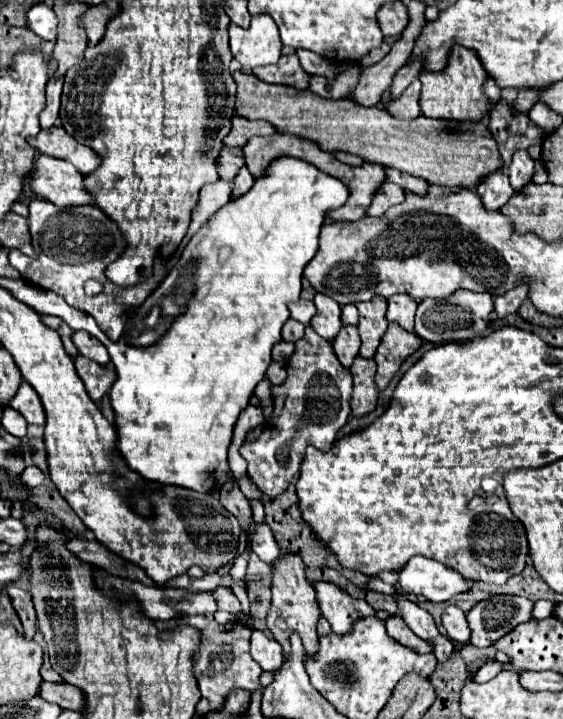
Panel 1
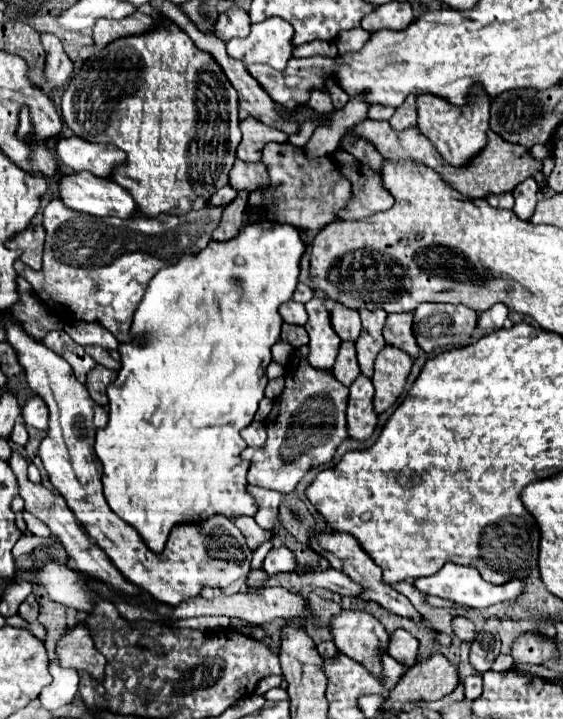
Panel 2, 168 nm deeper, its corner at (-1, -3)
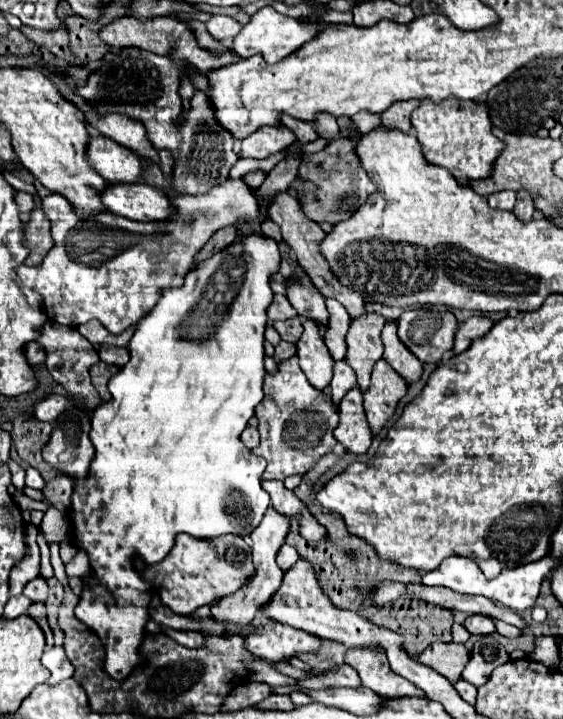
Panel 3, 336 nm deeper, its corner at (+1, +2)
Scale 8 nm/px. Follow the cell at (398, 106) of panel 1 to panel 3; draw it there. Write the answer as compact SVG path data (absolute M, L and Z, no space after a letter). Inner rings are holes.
M401 101L401 103L393 103L393 107L389 107L389 111L381 113L381 123L387 127L397 127L401 131L409 131L411 129L411 111L419 107L419 101Z

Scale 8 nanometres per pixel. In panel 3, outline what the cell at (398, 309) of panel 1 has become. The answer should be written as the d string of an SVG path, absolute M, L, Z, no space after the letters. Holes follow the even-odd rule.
M387 323L381 339L385 343L385 355L383 359L405 379L407 385L413 385L421 379L423 375L423 363L419 363L417 357L413 357L411 351L405 349L405 345L399 341L397 337L397 325L395 323Z

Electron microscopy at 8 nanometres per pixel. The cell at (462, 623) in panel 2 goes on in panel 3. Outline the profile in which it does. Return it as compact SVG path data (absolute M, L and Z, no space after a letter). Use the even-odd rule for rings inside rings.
M471 615L471 617L465 619L463 625L471 635L491 635L491 633L495 633L495 623L487 615Z

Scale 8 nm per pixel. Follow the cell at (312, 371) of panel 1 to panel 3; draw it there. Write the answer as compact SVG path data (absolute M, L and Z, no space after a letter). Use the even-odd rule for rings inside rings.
M291 357L277 365L277 373L267 373L263 383L265 397L255 407L255 417L259 419L261 445L253 449L255 455L267 461L263 479L285 479L289 475L305 475L315 463L337 445L333 429L339 423L337 407L331 399L317 391L299 367L299 359Z

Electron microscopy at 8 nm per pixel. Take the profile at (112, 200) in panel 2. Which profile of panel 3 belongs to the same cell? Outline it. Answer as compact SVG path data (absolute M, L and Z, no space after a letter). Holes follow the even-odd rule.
M123 183L109 187L103 193L103 203L107 211L135 221L169 219L175 213L169 197L161 195L157 187L149 187L149 183Z

